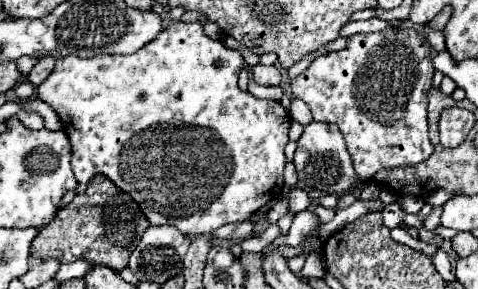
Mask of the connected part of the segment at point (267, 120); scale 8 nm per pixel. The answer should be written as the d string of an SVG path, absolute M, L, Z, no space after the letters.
M173 21L167 29L163 29L157 35L157 41L151 41L149 45L145 45L145 49L139 49L133 55L101 55L101 57L91 57L91 59L79 59L79 57L57 59L51 75L39 85L37 95L39 95L39 99L43 99L45 103L49 103L55 109L55 113L59 115L59 119L63 123L63 131L67 127L67 135L69 135L71 147L73 147L71 165L73 165L73 173L81 185L87 185L95 175L105 175L119 189L129 193L139 203L149 225L173 225L183 235L205 235L205 233L213 233L221 225L249 219L257 209L261 209L271 199L279 197L283 191L283 167L285 167L283 149L289 141L287 131L289 131L291 117L287 115L287 111L283 109L281 103L257 99L251 93L245 93L237 87L237 77L243 67L245 67L245 59L243 59L241 51L229 49L221 41L207 37L201 23Z

